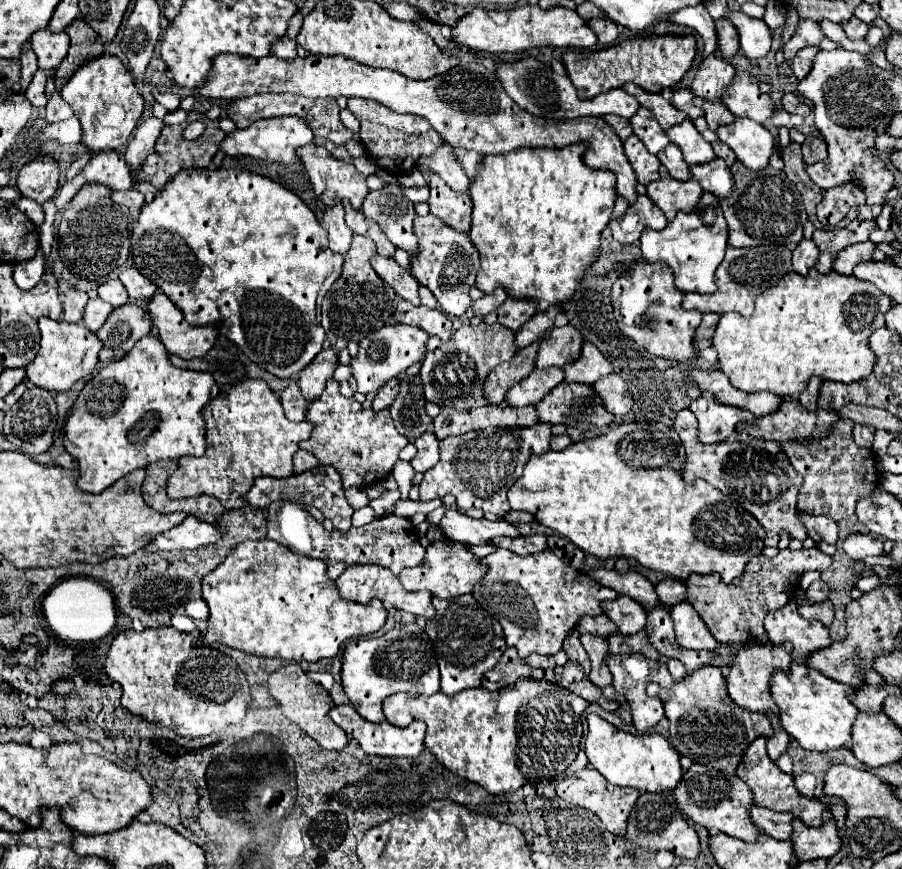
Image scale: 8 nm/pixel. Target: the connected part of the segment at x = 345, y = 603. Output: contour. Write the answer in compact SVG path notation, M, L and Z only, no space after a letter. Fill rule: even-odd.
M273 540L241 542L203 578L201 590L209 606L203 644L221 644L265 658L295 662L333 658L345 640L369 636L387 620L381 600L359 604L341 598L335 582L325 576L323 560L289 552Z

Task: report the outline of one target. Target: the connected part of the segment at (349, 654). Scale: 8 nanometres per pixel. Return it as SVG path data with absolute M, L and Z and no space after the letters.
M411 622L411 624L397 624L393 630L389 630L379 638L349 640L343 650L341 684L353 708L369 722L385 720L381 702L389 694L397 692L435 694L439 690L439 668L425 630L421 630L417 622Z

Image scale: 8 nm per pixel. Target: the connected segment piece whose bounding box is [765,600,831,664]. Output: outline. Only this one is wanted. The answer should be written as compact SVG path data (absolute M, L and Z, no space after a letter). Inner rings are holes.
M789 600L789 604L785 604L783 608L769 612L765 616L765 630L773 644L789 642L793 648L791 656L799 664L805 664L809 652L831 644L827 626L817 620L805 620L797 612L795 600Z

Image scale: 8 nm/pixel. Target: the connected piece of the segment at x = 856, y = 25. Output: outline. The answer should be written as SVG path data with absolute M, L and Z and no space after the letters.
M853 16L851 20L841 22L841 26L843 26L845 34L847 34L851 40L863 40L863 38L865 38L865 34L867 34L867 30L869 30L869 24L865 24L865 22L857 20L855 16Z

